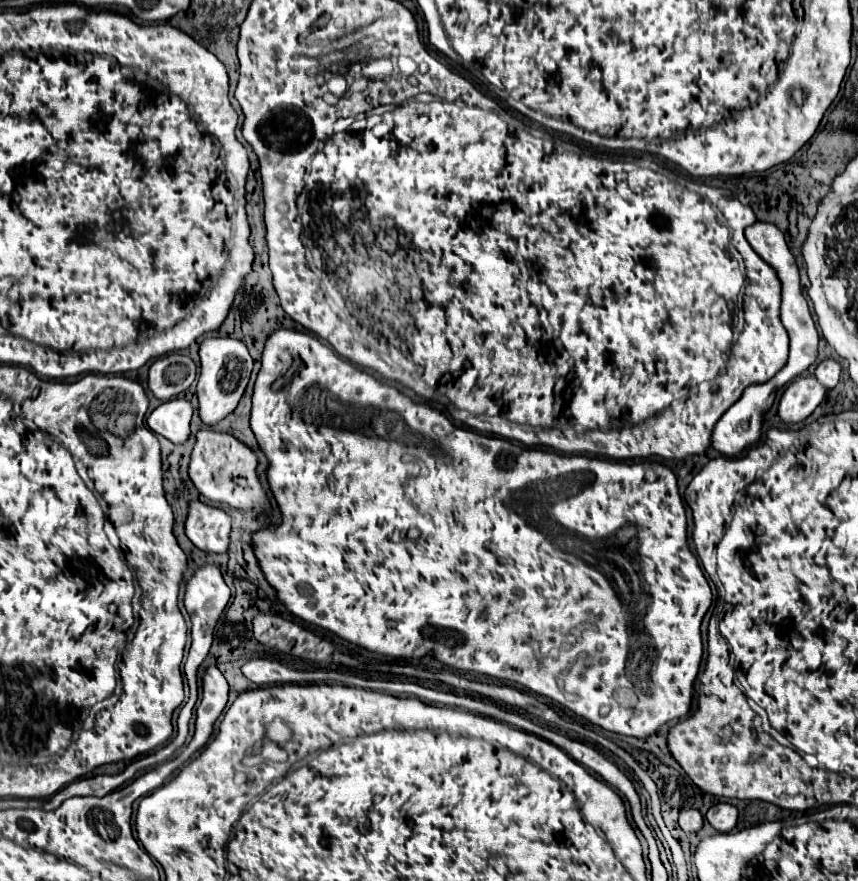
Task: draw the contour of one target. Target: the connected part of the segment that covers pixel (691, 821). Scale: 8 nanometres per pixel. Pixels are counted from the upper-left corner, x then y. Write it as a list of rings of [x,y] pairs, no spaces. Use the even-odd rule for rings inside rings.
[[[689,809],[689,811],[681,811],[679,815],[679,825],[683,831],[687,833],[693,833],[693,831],[699,831],[703,827],[703,815],[695,809]]]

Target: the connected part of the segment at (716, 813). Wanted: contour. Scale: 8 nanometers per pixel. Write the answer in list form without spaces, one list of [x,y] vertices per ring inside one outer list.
[[[717,803],[707,811],[707,821],[717,829],[717,831],[731,831],[737,825],[737,809],[731,803]]]

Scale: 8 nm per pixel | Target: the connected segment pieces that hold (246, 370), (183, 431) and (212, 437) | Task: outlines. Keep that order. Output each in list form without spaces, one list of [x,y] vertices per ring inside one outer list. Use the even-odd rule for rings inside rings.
[[[207,337],[199,349],[201,355],[201,375],[197,379],[199,397],[199,417],[205,425],[215,425],[235,411],[253,371],[253,359],[247,347],[233,337]]]
[[[171,399],[159,405],[147,419],[151,431],[167,437],[171,443],[185,443],[189,439],[189,425],[193,405],[187,399]]]
[[[203,429],[197,433],[197,441],[195,441],[195,449],[189,465],[189,477],[205,499],[213,503],[215,501],[225,503],[241,511],[255,511],[261,515],[261,513],[269,513],[271,505],[259,481],[257,465],[259,465],[259,459],[255,451],[245,443],[241,443],[239,439],[227,433]]]

